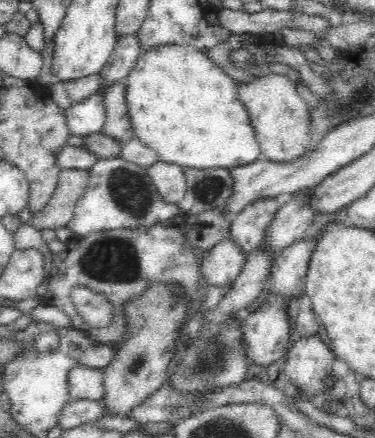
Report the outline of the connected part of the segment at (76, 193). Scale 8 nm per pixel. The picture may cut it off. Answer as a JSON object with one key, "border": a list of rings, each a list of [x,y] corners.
{"border":[[[62,169],[50,202],[40,213],[32,214],[28,223],[40,231],[67,226],[73,219],[78,201],[88,188],[90,177],[89,169]]]}

